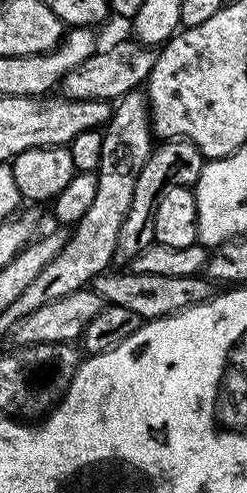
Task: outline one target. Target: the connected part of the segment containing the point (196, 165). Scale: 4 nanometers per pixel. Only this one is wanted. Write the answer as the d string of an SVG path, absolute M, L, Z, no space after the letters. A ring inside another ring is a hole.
M167 140L152 149L145 168L141 168L141 176L137 176L137 188L133 188L133 204L129 204L125 224L121 224L121 232L117 236L116 263L130 264L137 256L141 256L141 252L151 247L155 242L153 216L165 188L167 186L194 187L195 181L203 171L204 161L202 152L186 140Z

